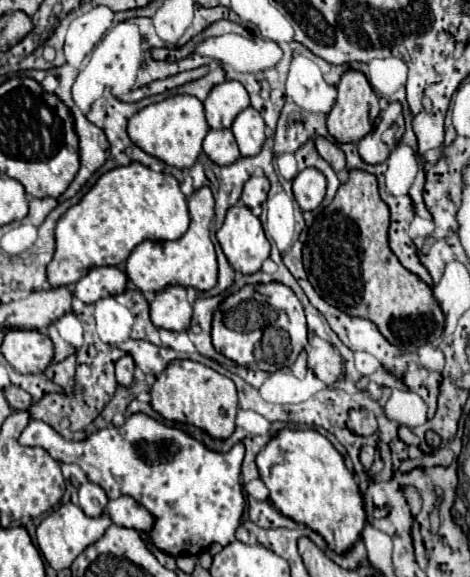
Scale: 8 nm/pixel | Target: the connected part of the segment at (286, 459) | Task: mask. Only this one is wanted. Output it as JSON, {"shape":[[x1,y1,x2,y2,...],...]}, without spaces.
{"shape":[[282,429,258,453,256,463,262,481,270,491,270,501,282,515,322,535,326,545,338,555,352,549,366,523,364,497,354,481,354,475,346,469,342,455,324,435,314,429]]}

